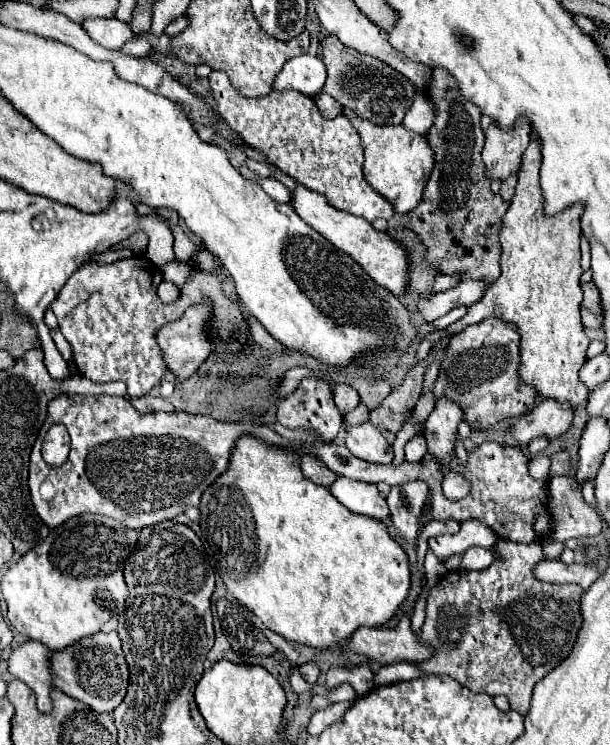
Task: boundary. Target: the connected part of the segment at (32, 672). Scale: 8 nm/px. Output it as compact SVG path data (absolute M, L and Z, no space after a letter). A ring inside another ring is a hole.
M25 641L9 655L9 673L29 685L37 697L37 709L51 713L53 681L51 681L51 651L39 641Z

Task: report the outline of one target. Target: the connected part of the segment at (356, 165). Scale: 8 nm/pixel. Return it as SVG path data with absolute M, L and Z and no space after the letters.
M213 71L209 75L209 85L217 101L219 115L243 139L243 143L263 151L267 161L279 171L289 173L289 177L295 177L295 181L307 189L321 193L329 205L339 211L363 217L369 223L375 219L389 221L393 217L391 205L381 195L375 195L363 179L363 145L359 133L355 133L355 127L345 115L337 115L335 119L323 117L315 101L299 91L271 91L265 97L247 99L231 85L223 71Z

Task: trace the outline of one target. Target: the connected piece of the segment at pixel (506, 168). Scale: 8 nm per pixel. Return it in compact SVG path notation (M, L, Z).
M519 121L513 131L501 131L497 125L491 125L485 133L485 149L481 153L485 163L485 175L489 181L505 181L513 173L519 173L523 153L529 145L529 125Z

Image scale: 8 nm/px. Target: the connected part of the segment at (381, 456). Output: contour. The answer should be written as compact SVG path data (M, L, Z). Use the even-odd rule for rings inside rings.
M369 421L347 433L347 447L355 457L361 457L367 463L391 465L393 461L391 445Z

